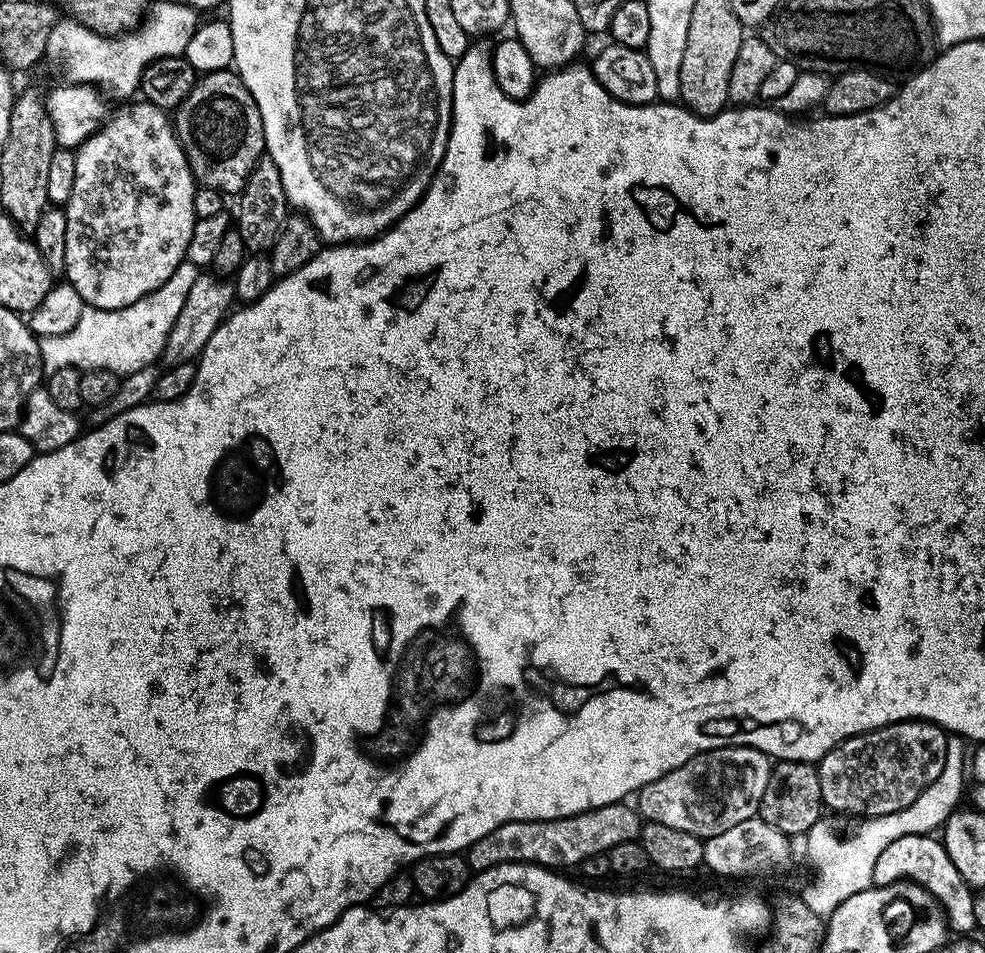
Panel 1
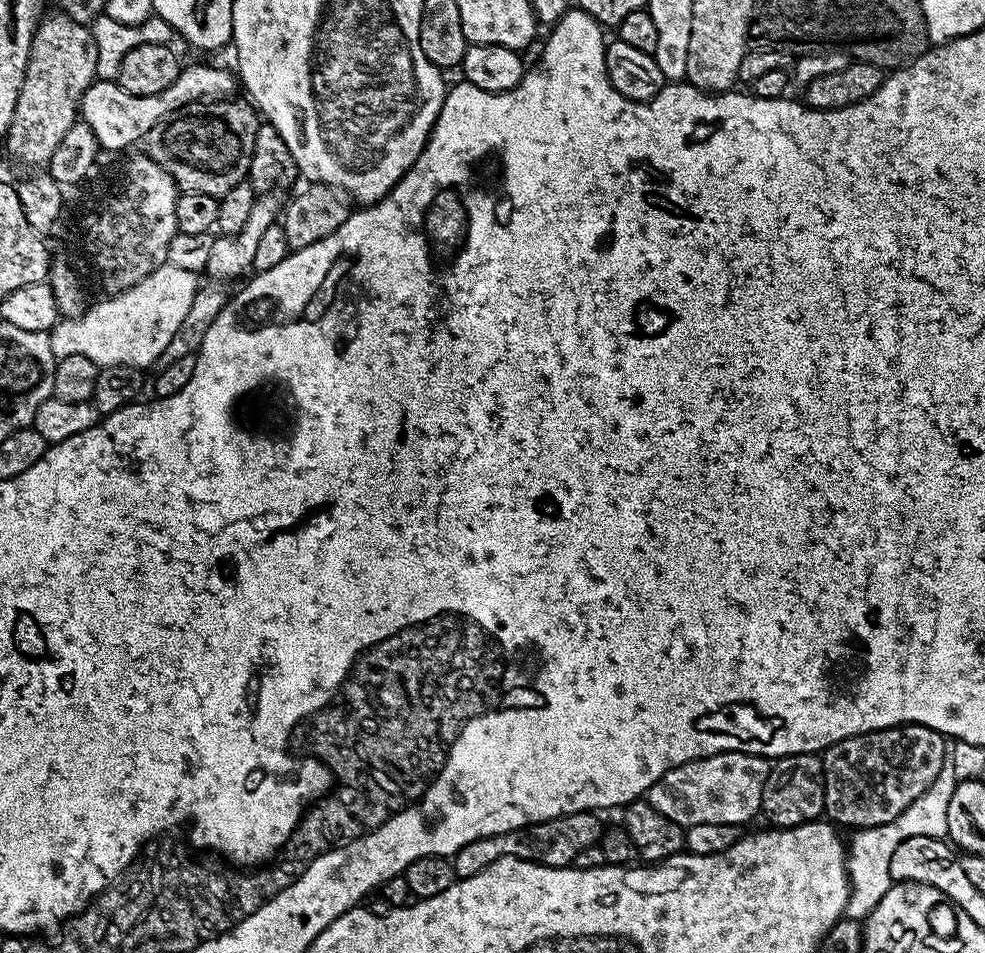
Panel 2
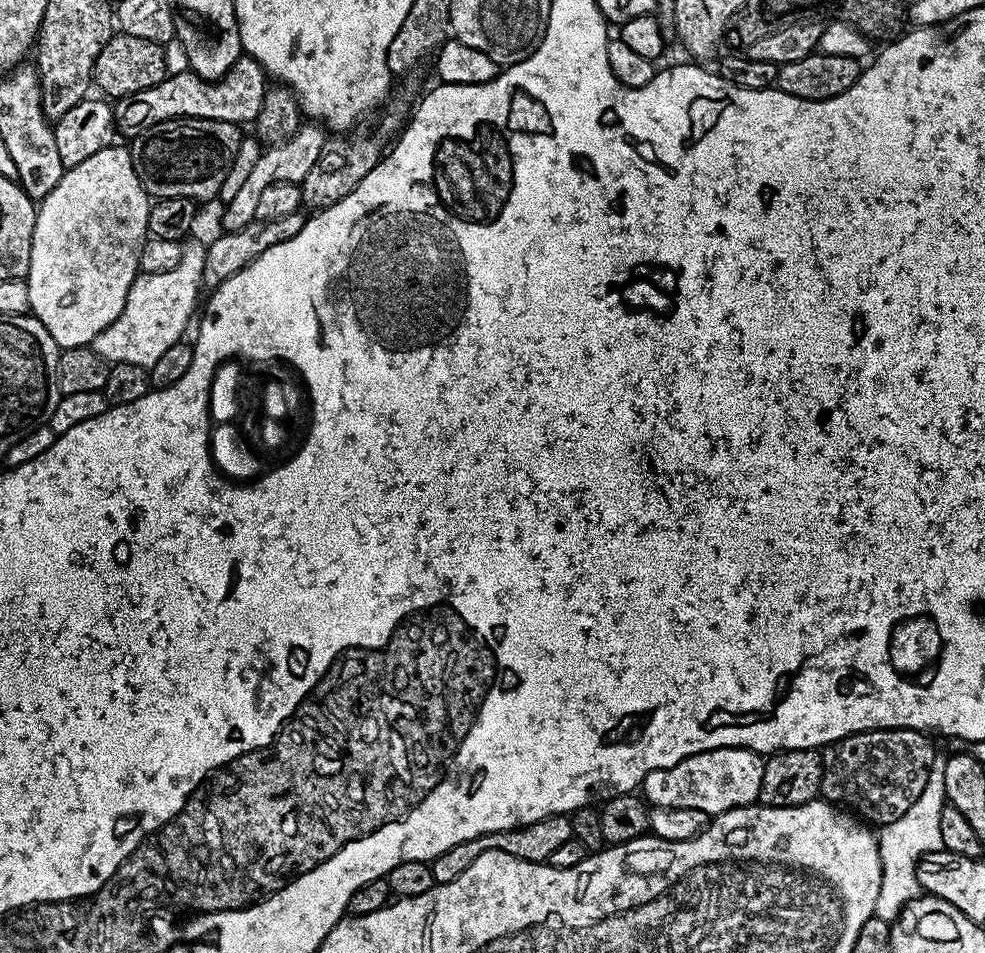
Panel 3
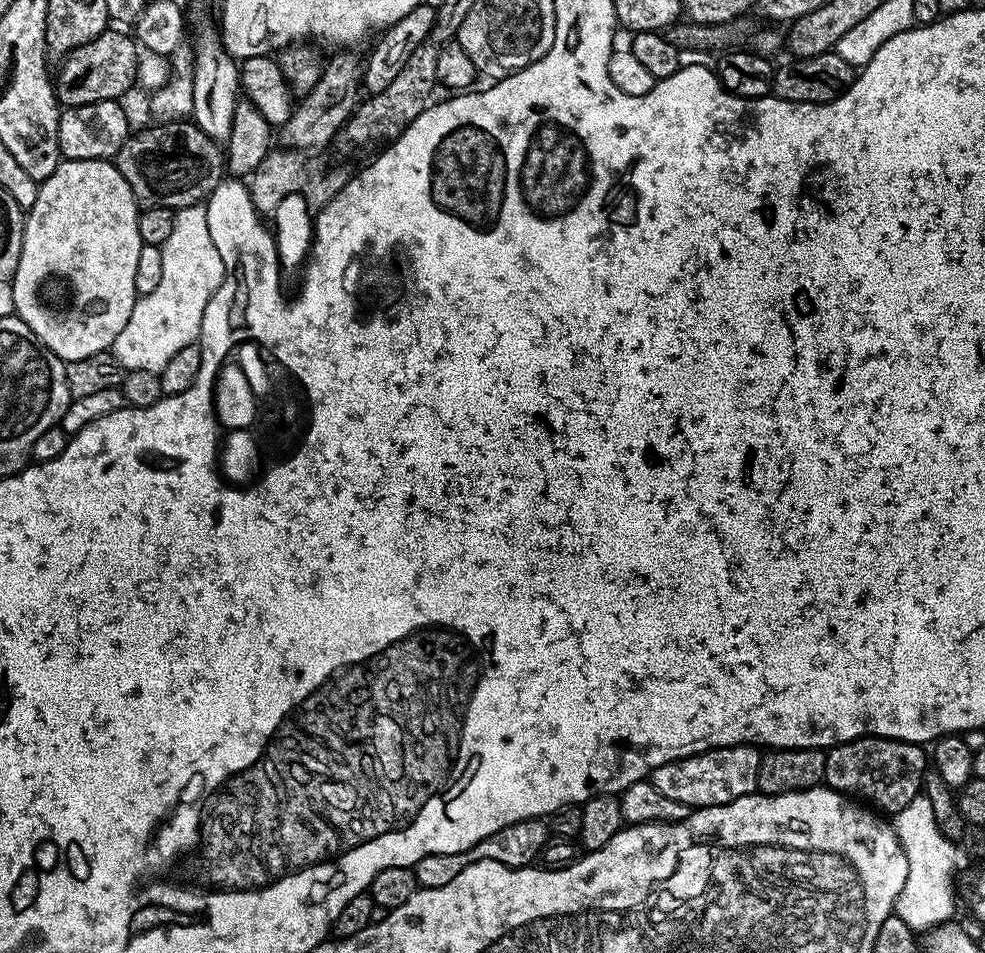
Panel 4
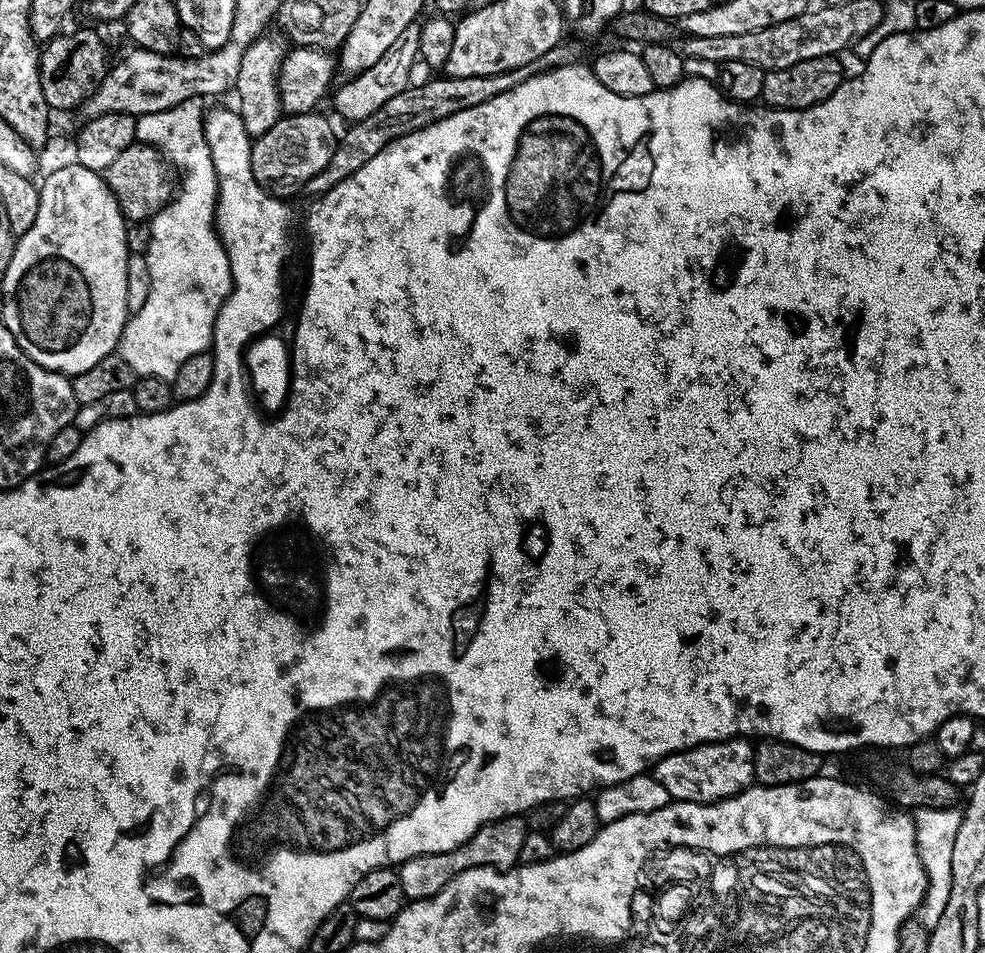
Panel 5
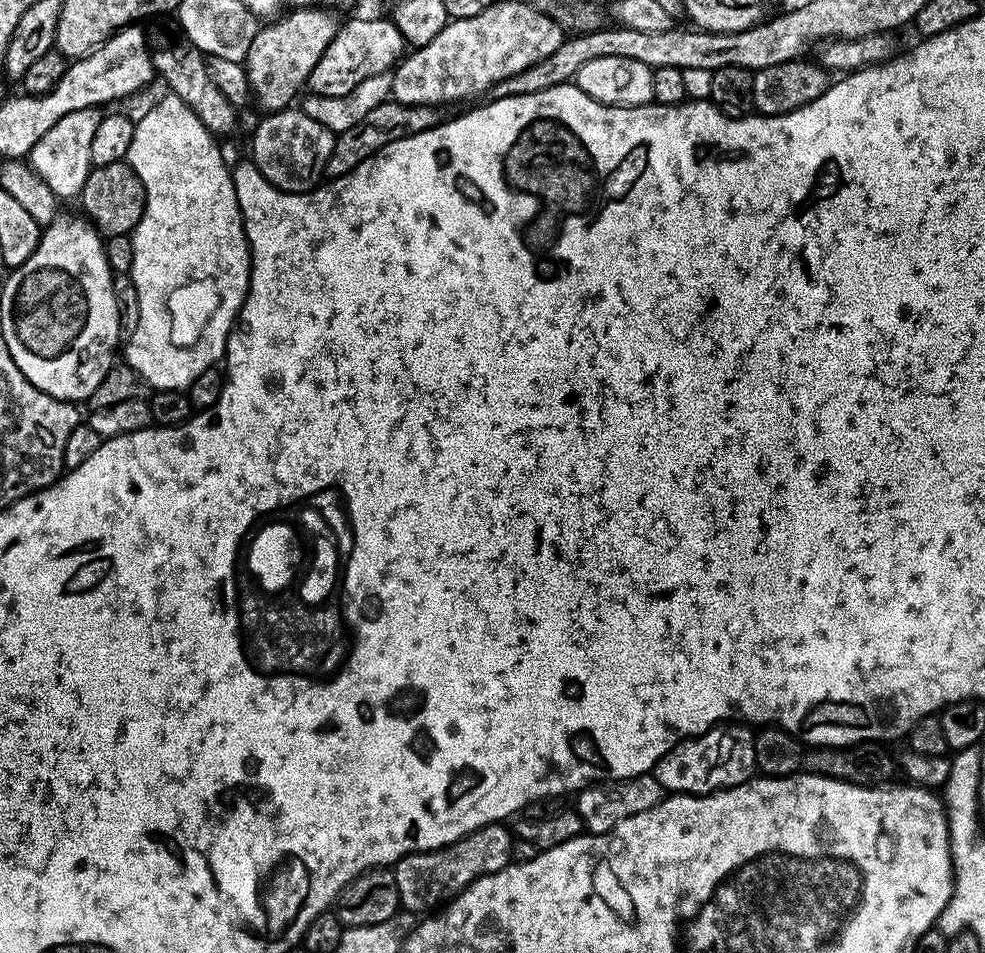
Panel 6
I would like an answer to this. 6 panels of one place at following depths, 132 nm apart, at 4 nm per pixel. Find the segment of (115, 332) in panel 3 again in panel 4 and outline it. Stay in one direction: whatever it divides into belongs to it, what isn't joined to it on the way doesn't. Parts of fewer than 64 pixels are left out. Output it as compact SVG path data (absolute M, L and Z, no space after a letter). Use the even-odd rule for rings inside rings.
M203 203L191 204L176 212L174 230L170 230L170 238L160 245L160 253L162 278L158 286L137 299L126 326L122 326L110 349L126 370L133 368L160 373L182 346L197 343L202 314L206 314L206 306L224 277L224 263L214 246L214 238L210 238Z

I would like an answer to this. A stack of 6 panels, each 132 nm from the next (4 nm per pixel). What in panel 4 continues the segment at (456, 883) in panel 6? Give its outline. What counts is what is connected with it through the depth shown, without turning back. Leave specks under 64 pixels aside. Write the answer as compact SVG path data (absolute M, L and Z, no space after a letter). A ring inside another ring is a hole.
M543 819L519 820L490 834L482 842L475 844L473 848L467 848L458 854L430 854L426 858L422 858L414 866L416 882L420 888L446 886L446 882L453 880L457 874L462 874L462 870L466 870L466 866L479 860L502 862L507 868L526 868L541 855L549 841L550 829Z

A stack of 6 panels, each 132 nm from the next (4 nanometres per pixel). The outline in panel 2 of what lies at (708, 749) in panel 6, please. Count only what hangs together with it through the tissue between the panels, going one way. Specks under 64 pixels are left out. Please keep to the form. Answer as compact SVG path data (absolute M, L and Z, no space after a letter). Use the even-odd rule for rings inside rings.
M719 752L713 756L704 756L701 760L691 760L682 766L678 766L674 770L670 770L666 774L662 774L662 778L658 778L658 782L654 782L654 786L650 786L650 790L646 794L646 799L651 808L658 810L658 814L662 814L666 818L670 818L670 822L678 822L685 830L693 828L694 826L702 826L706 822L714 822L715 824L739 824L744 826L747 825L747 820L754 819L760 812L760 803L762 802L762 786L768 777L769 767L769 761L762 756L751 756L745 752Z

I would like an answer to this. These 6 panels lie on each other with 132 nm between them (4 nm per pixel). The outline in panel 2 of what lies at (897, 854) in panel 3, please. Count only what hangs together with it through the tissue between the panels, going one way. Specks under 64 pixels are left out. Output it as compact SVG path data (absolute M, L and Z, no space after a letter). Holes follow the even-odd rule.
M946 762L934 778L934 782L919 796L913 804L894 822L886 822L882 826L873 828L862 828L855 833L856 836L846 848L846 865L848 867L848 882L850 891L848 893L848 904L844 907L844 916L849 920L863 921L872 912L876 903L886 894L886 890L893 884L890 874L890 858L894 850L906 838L934 838L944 840L948 834L948 823L946 822L946 809L950 806L950 794L954 794L958 783L956 768L952 762Z

